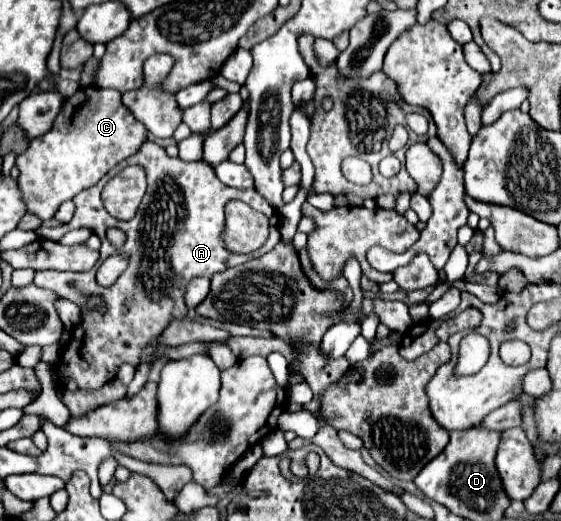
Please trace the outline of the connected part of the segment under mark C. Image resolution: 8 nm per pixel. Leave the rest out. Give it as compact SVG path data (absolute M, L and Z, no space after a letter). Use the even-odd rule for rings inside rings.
M82 87L70 99L64 99L60 115L52 129L28 143L26 151L16 159L20 169L20 191L28 205L28 213L40 219L52 219L64 201L76 193L96 185L114 165L132 157L148 139L148 129L124 109L120 91Z

